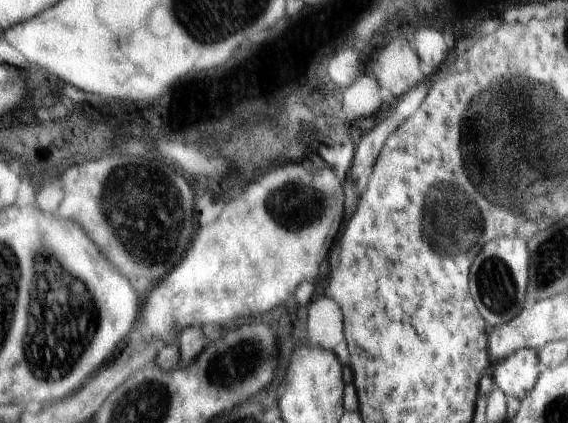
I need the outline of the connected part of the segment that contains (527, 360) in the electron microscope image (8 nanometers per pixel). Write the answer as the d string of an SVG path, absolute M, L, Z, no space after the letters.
M535 348L520 349L503 361L493 365L492 379L503 393L525 399L537 384L539 369L537 369L537 351Z

